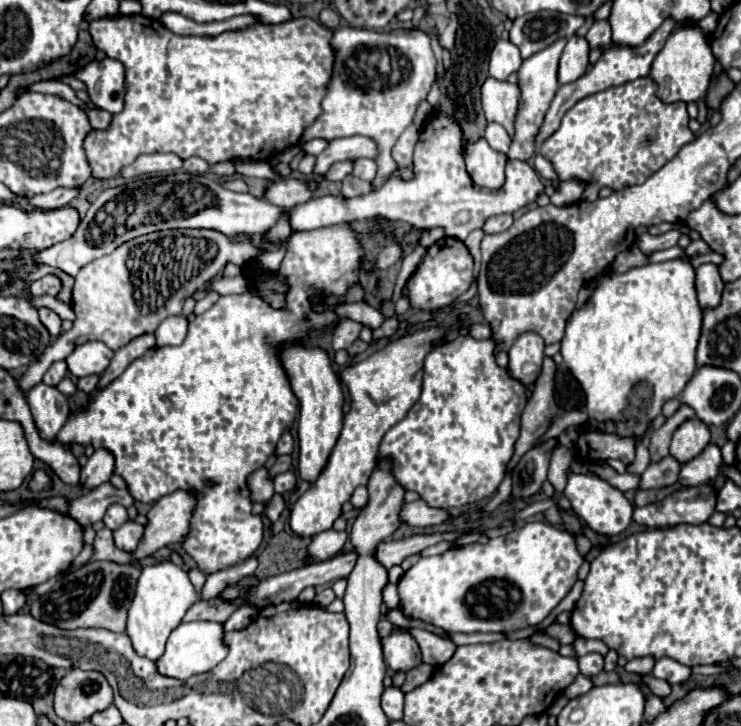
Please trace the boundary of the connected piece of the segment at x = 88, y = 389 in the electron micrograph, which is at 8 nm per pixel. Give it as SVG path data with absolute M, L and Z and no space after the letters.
M92 374L92 376L84 376L84 378L78 378L76 386L78 386L80 390L84 390L86 394L92 394L92 392L98 388L98 380L100 380L100 376L98 376L98 374Z

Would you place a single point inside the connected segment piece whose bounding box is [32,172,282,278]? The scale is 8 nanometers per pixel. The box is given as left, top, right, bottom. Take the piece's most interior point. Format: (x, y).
(182, 200)

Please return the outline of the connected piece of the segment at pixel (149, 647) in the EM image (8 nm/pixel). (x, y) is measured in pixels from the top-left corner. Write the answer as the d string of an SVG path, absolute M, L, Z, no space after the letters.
M154 560L144 564L140 578L136 582L134 600L128 610L128 626L126 626L126 634L130 636L134 650L140 656L158 660L164 652L164 644L170 632L182 622L182 616L196 600L198 594L192 582L188 580L188 574L180 566L176 566L170 560Z

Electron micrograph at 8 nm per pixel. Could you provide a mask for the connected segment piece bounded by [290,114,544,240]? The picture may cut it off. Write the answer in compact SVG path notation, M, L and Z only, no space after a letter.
M432 114L422 128L420 140L414 148L414 172L416 176L410 182L404 182L400 178L390 178L380 190L370 192L366 196L358 196L352 200L346 198L334 198L334 196L322 196L322 198L312 198L306 204L300 204L292 210L290 214L290 224L294 230L316 230L316 228L324 228L324 226L334 226L346 220L370 220L374 216L386 218L386 220L400 220L400 222L408 222L412 224L416 230L430 230L430 228L442 228L446 232L448 238L456 238L456 240L466 240L466 236L476 230L482 228L484 220L488 216L494 214L514 214L516 210L536 202L536 198L540 194L544 194L544 184L538 176L538 172L526 164L526 162L512 162L508 160L506 166L506 182L500 190L484 190L472 184L468 172L466 172L464 152L462 152L462 132L458 128L458 124L450 118L450 116L442 116L442 114Z

